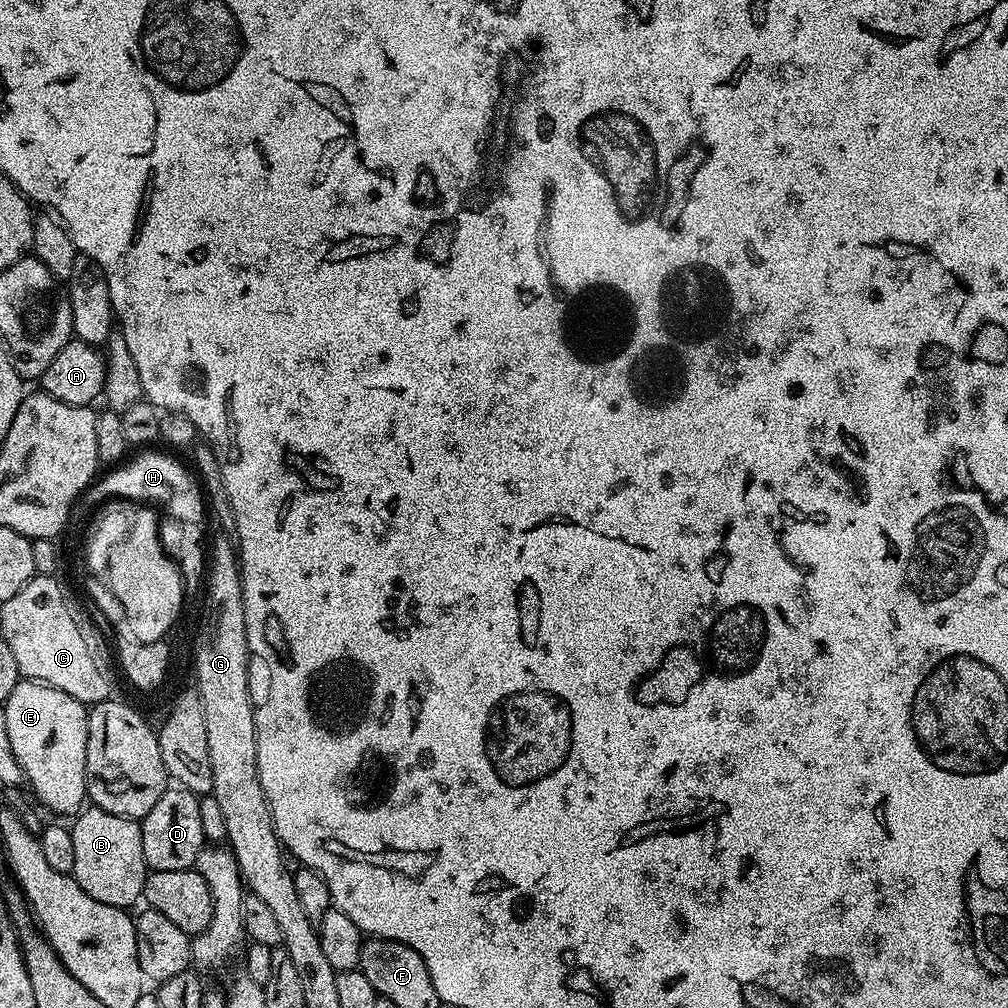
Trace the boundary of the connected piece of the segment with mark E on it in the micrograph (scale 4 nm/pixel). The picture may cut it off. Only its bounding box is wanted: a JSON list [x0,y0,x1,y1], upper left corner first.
[2,679,88,817]

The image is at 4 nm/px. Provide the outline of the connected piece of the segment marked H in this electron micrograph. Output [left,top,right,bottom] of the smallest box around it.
[71,448,206,525]

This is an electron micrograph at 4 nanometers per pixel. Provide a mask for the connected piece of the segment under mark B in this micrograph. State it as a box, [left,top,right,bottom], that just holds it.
[70,806,150,909]

